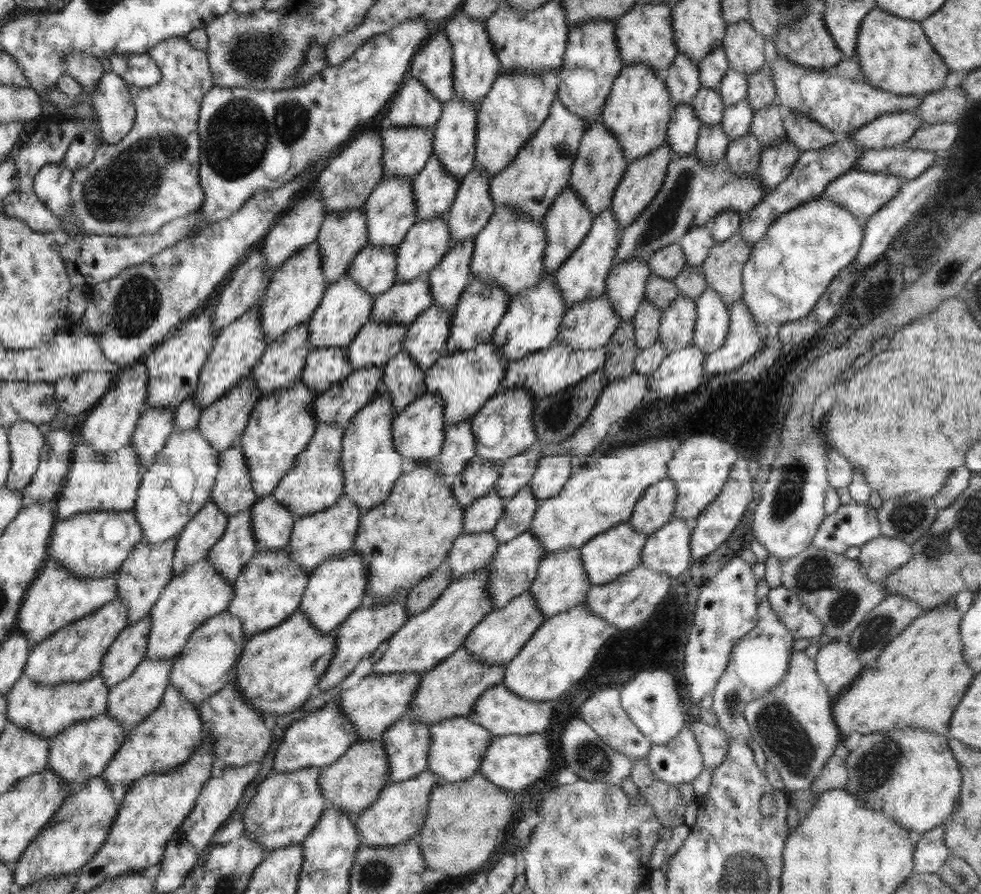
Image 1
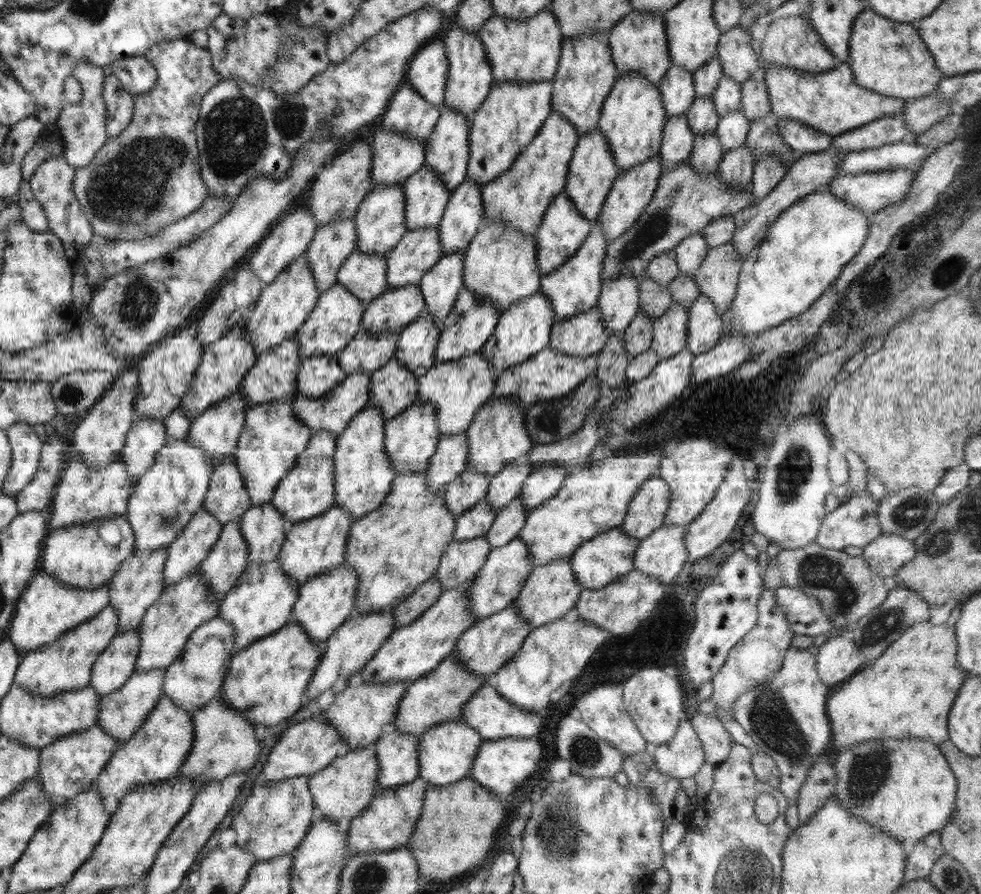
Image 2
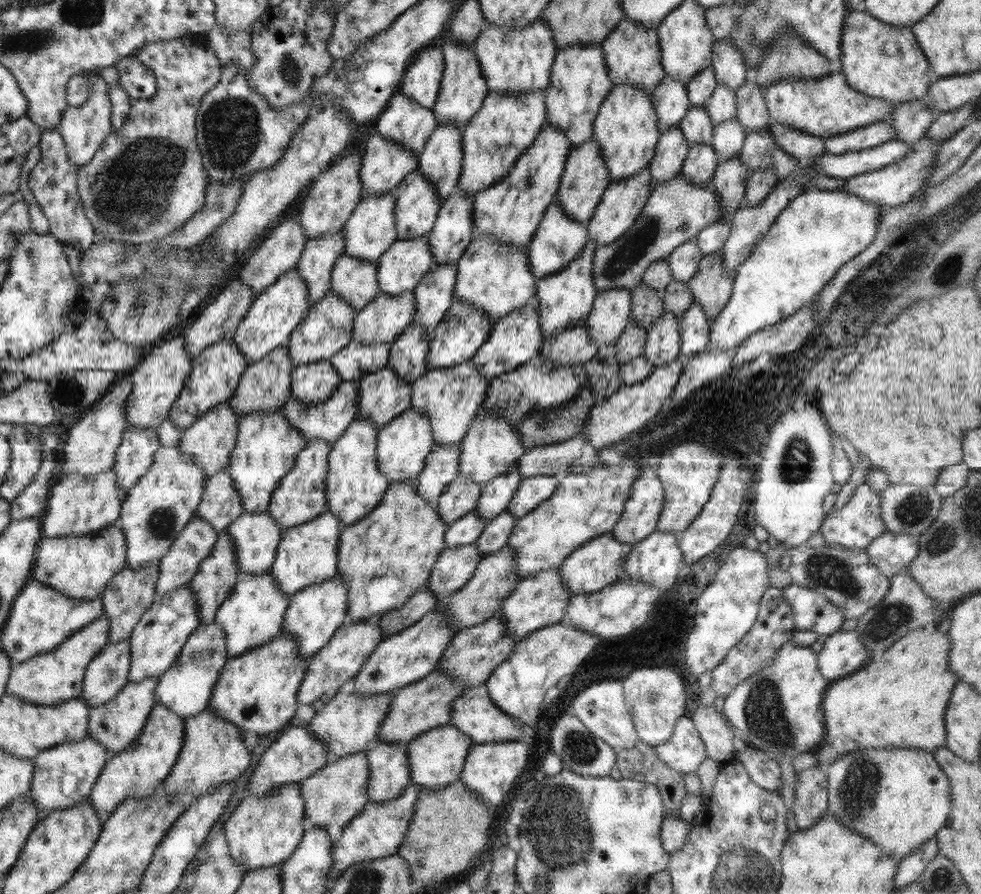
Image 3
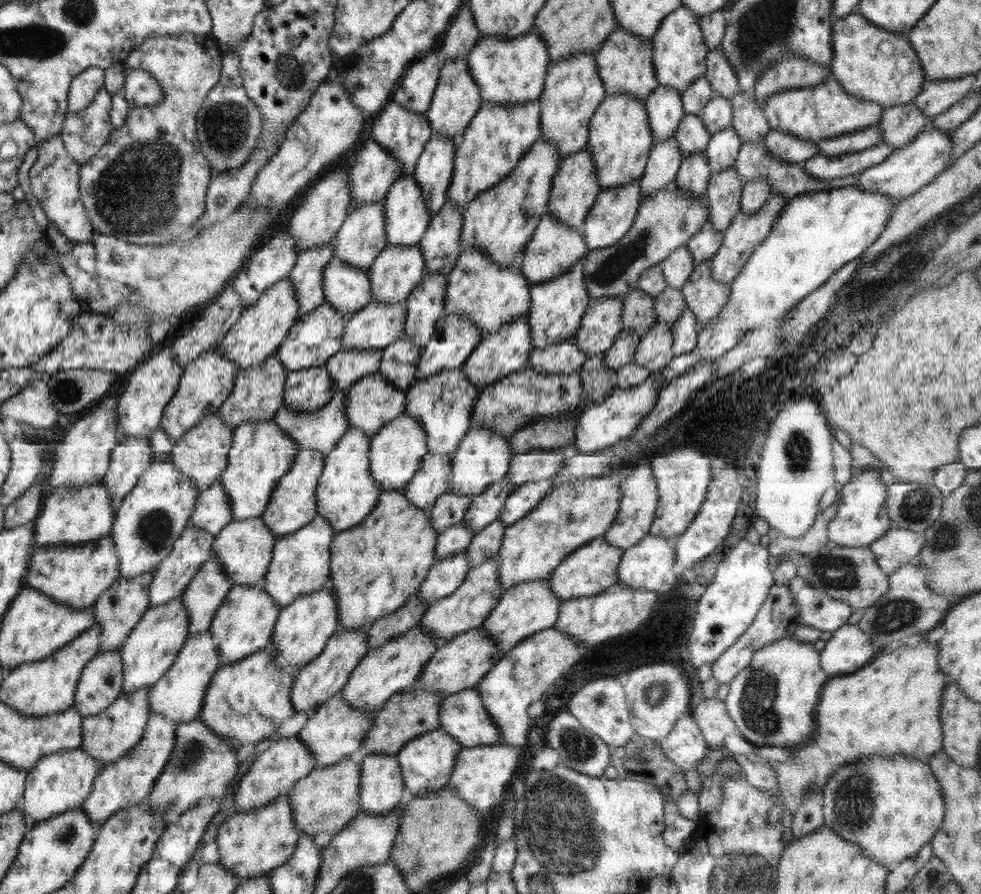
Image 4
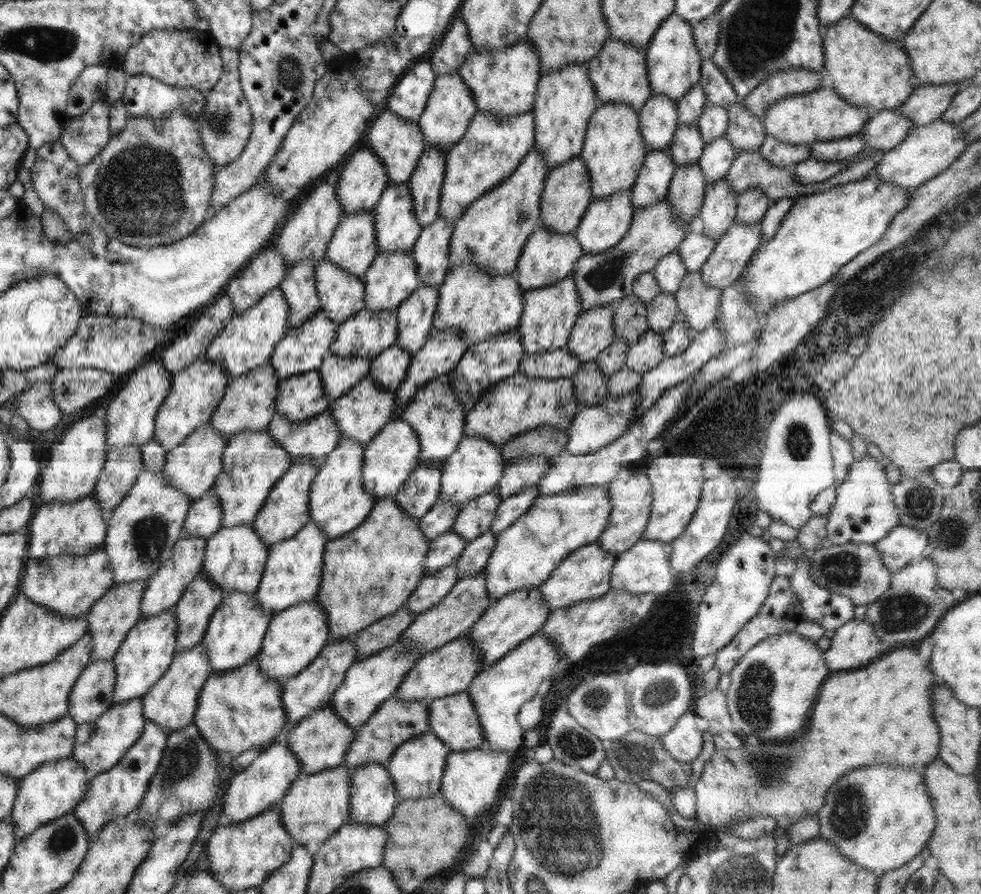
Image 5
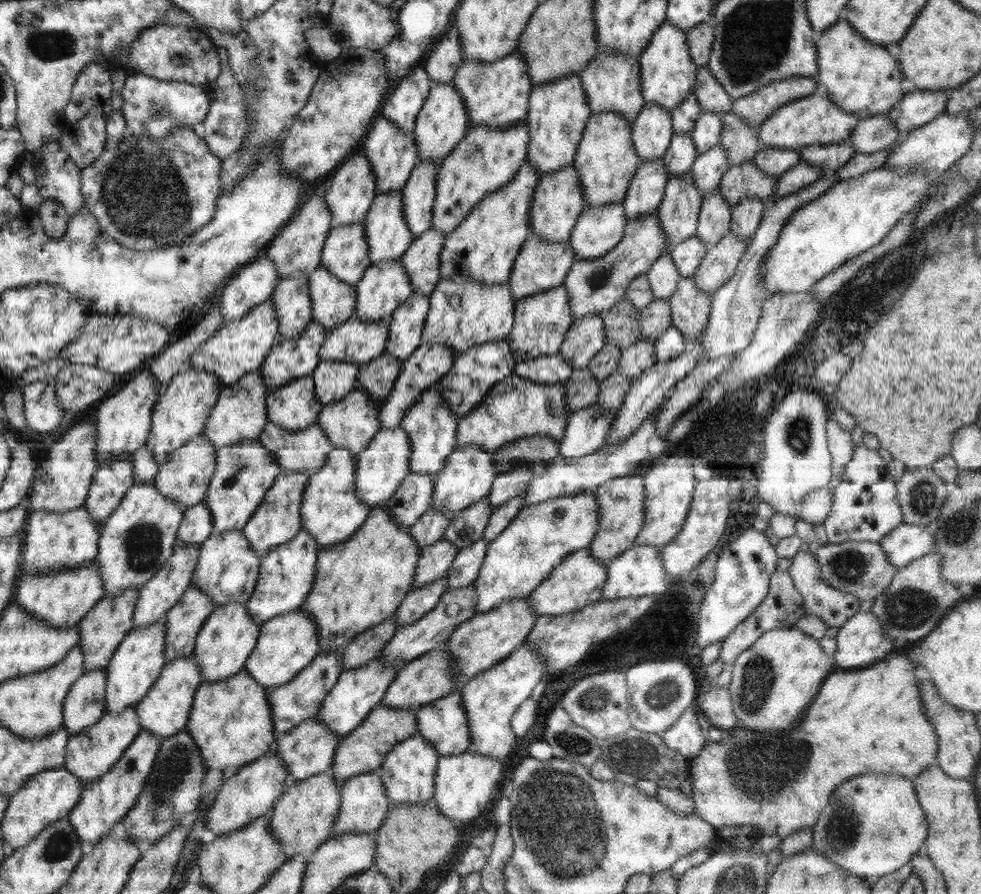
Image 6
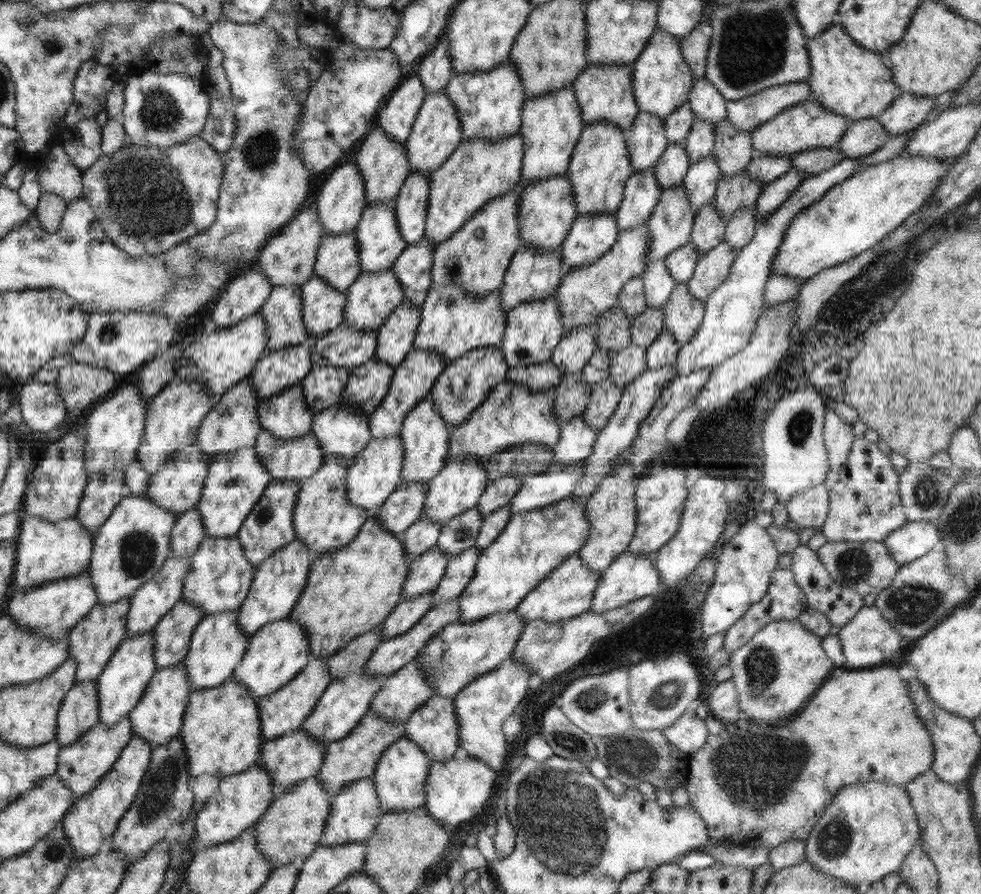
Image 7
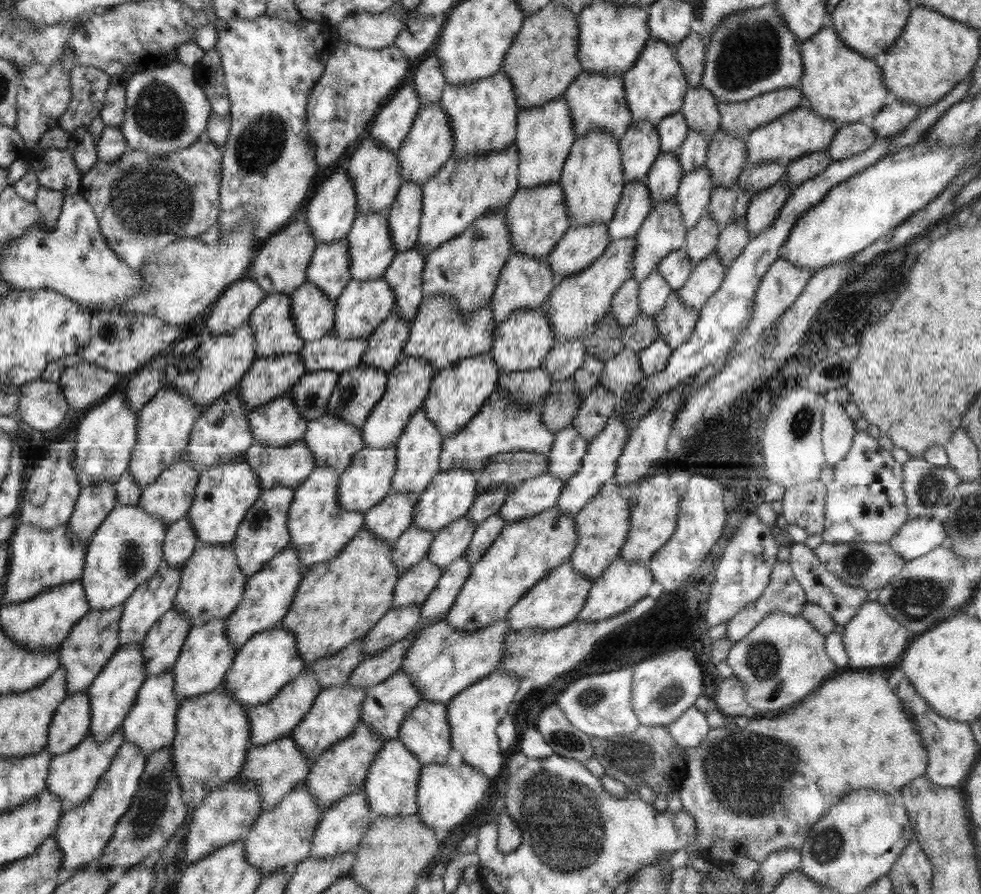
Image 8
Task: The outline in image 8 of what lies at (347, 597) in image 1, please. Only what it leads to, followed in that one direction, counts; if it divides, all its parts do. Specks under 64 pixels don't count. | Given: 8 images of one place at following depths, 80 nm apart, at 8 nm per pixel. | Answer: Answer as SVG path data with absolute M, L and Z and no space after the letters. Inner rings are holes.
M280 625L248 639L237 650L234 660L220 687L231 689L229 694L248 708L268 702L279 693L282 686L294 680L307 666L300 656L294 634Z

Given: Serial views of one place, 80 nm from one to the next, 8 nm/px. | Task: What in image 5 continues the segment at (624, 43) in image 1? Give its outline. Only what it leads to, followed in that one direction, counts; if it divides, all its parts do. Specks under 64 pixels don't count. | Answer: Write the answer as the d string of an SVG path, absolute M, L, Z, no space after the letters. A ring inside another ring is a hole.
M608 38L600 52L587 63L589 80L596 91L598 105L606 102L621 102L631 106L636 112L652 96L649 87L648 71L645 63L645 50L631 44L624 44L617 38Z

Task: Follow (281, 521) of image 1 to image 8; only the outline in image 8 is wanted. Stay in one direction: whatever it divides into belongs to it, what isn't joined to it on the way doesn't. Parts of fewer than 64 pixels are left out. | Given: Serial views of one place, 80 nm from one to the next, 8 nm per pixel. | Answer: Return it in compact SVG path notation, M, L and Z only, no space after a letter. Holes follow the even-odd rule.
M200 542L181 568L180 586L174 597L173 609L181 612L193 625L204 624L214 618L227 618L242 600L247 580L237 563L231 542Z

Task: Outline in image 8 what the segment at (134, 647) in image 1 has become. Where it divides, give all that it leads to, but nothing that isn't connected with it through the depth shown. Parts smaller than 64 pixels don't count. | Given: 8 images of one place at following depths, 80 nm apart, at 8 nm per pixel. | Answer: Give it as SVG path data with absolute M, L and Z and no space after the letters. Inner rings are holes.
M87 690L68 693L52 717L45 750L55 756L73 749L89 734L91 718Z

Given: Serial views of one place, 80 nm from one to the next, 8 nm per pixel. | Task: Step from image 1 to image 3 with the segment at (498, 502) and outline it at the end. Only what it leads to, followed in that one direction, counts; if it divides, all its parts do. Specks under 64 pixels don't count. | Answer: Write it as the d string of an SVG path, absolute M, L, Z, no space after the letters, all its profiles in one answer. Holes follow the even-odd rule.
M475 510L461 516L445 530L445 548L456 548L475 543L486 523L487 521L481 518Z

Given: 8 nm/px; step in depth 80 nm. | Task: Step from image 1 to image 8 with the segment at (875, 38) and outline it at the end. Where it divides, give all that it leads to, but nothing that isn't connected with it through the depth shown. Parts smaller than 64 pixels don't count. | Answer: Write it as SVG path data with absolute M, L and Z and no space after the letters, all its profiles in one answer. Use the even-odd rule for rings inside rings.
M833 27L820 29L799 47L804 69L799 89L803 91L805 104L816 114L833 120L839 126L844 126L861 120L868 121L892 99L889 90L883 83L883 74L876 61L845 46Z

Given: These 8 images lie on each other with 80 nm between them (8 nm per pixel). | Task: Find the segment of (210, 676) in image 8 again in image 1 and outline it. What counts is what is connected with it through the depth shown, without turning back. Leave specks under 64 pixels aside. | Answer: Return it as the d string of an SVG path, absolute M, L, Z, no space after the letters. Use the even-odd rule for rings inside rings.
M287 547L280 550L257 550L233 582L233 595L227 611L242 621L244 635L248 638L272 629L299 610L309 574L293 562Z

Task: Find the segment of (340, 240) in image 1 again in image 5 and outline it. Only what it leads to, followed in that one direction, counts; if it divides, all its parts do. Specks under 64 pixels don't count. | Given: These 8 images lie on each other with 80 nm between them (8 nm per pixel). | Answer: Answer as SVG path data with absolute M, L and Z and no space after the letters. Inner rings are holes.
M299 260L288 268L279 284L289 306L287 329L302 326L321 308L316 292L314 269L316 260Z

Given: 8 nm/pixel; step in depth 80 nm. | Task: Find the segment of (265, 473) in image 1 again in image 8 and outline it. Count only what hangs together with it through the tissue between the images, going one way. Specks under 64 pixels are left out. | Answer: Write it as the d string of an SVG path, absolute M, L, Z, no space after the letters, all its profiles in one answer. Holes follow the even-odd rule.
M244 457L240 462L226 462L212 466L198 477L196 498L188 509L187 516L201 543L228 544L236 538L236 531L247 510L262 494L260 481L252 472Z

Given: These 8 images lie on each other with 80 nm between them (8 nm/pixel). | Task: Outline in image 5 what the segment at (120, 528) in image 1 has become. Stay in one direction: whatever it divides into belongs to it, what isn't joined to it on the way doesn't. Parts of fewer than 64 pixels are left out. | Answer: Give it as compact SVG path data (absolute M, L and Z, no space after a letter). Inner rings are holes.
M103 545L84 556L51 556L27 559L20 591L34 604L66 617L84 617L87 610L113 586L113 570Z

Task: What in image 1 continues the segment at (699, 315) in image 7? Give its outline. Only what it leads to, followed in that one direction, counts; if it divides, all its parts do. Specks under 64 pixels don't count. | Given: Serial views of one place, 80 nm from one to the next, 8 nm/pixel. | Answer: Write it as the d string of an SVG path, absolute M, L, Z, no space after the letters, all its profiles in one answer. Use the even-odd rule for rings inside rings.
M736 231L730 238L716 243L710 249L708 258L699 266L707 286L717 291L722 302L728 306L728 312L731 304L741 300L742 269L752 245Z

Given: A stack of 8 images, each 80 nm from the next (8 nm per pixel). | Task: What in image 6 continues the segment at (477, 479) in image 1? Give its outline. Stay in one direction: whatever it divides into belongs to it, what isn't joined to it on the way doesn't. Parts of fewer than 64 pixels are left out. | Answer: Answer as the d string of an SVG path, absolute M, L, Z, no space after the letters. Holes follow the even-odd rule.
M430 509L409 526L409 533L419 548L424 548L443 538L446 527L450 524L449 520L450 517L446 514Z

